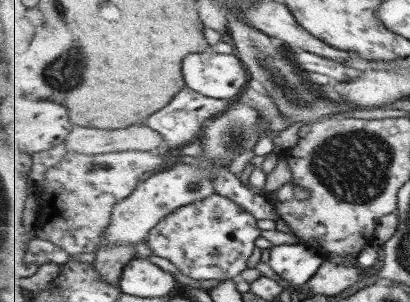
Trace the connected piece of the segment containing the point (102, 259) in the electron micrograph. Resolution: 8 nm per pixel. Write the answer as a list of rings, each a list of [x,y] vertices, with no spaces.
[[[102,244],[96,251],[93,264],[105,282],[120,285],[124,268],[134,259],[134,255],[134,244]]]

